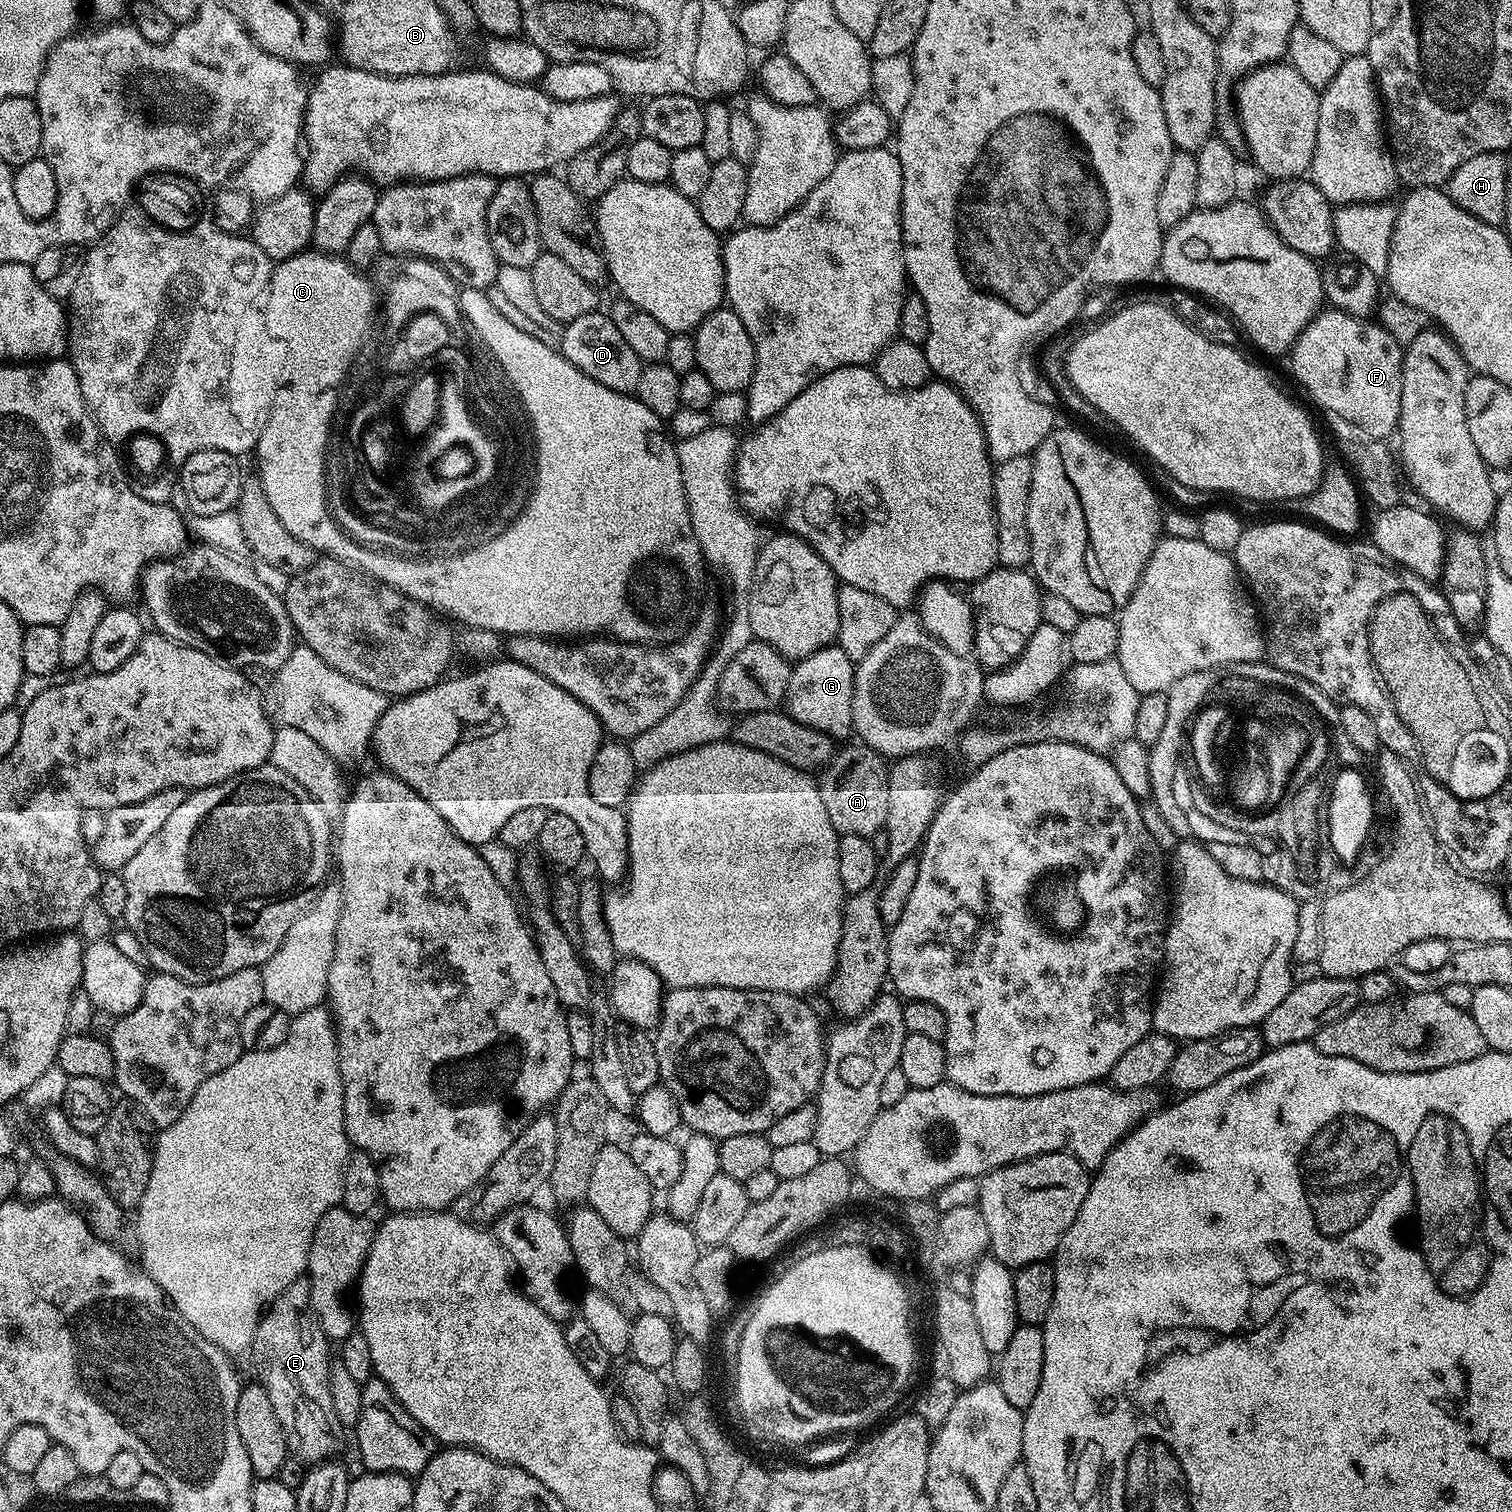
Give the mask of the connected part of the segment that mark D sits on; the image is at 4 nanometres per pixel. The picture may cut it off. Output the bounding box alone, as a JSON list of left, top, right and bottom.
[558,310,642,394]

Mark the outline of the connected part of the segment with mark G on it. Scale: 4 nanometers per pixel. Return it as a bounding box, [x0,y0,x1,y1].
[784,646,856,742]

